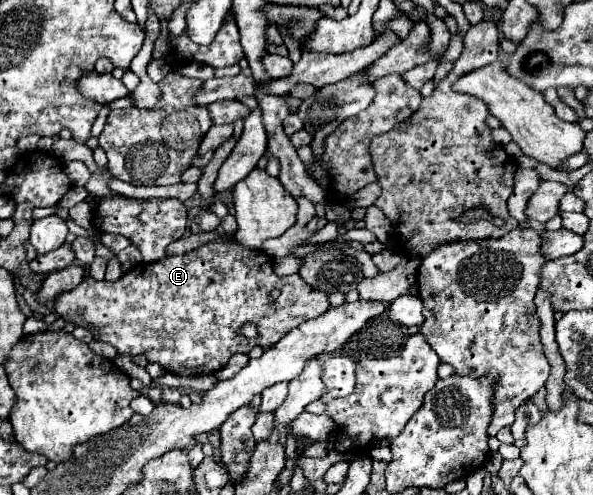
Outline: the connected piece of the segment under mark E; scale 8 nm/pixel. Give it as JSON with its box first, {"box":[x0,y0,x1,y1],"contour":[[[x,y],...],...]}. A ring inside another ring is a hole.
{"box":[54,233,330,377],"contour":[[[222,233],[196,251],[184,255],[166,255],[156,263],[138,263],[114,283],[106,279],[94,281],[92,277],[84,277],[78,287],[62,293],[54,301],[54,307],[64,321],[86,325],[88,329],[92,327],[90,331],[94,339],[114,345],[118,353],[144,355],[150,363],[158,363],[168,373],[190,377],[212,375],[226,367],[234,353],[250,353],[254,345],[264,349],[276,345],[286,331],[298,327],[302,321],[322,315],[330,307],[330,301],[328,293],[312,289],[298,273],[278,277],[274,273],[272,257],[260,249],[240,245],[234,235]],[[274,289],[280,289],[278,299],[272,299],[270,295]],[[248,323],[258,327],[256,339],[240,335],[240,329]]]}

